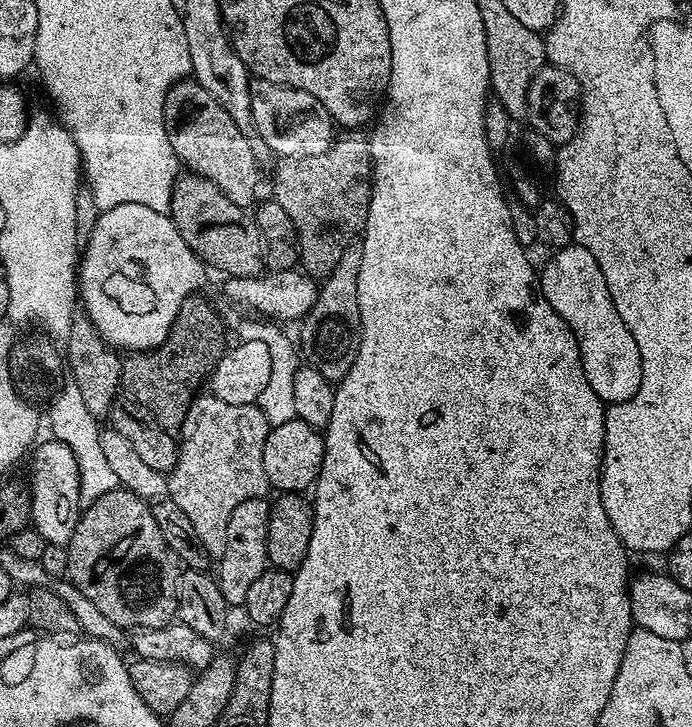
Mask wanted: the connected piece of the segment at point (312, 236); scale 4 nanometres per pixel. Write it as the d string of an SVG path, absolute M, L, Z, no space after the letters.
M344 134L317 156L283 157L272 176L271 195L282 206L291 231L296 231L299 267L313 278L330 275L346 248L361 235L368 214L362 182L367 148L368 141L363 135Z

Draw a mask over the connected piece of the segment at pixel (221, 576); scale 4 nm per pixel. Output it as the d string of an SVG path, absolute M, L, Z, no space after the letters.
M250 498L250 502L241 502L234 509L234 514L230 514L230 522L226 522L226 550L222 550L217 567L220 569L214 572L214 579L222 590L222 598L226 598L230 606L244 605L250 585L269 567L268 523L271 513L267 499Z

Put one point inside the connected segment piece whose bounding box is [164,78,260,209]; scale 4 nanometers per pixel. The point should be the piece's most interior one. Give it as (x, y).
(208, 143)

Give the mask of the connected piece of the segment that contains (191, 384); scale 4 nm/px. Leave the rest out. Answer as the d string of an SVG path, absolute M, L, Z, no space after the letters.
M193 294L182 302L164 343L156 348L149 348L146 352L134 352L123 357L120 366L120 383L127 399L139 402L156 419L158 426L162 426L162 430L176 434L184 424L189 406L197 396L201 395L203 388L200 387L203 384L205 387L209 383L212 372L218 366L225 351L224 324L220 321L219 314L208 305L204 294Z

